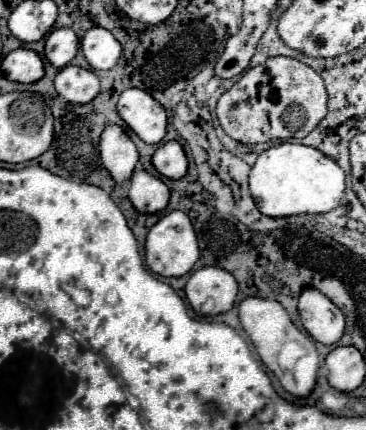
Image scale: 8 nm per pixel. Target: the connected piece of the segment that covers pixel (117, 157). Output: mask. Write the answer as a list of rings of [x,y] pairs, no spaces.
[[[106,126],[100,138],[100,158],[116,184],[124,184],[138,164],[138,150],[124,128]]]

